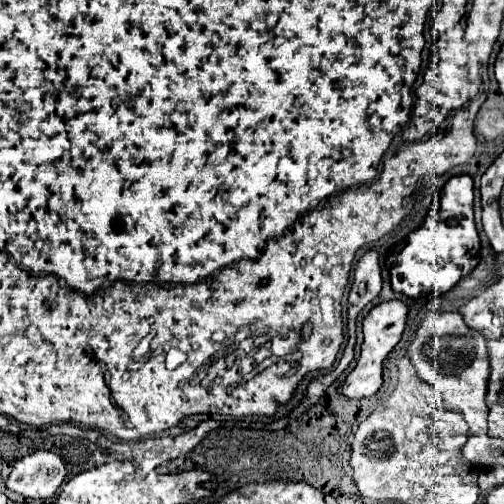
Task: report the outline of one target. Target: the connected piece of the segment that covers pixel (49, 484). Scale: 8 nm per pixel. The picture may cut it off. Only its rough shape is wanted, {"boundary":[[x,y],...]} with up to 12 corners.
{"boundary":[[35,451],[15,461],[5,485],[49,499],[67,469],[59,455]]}

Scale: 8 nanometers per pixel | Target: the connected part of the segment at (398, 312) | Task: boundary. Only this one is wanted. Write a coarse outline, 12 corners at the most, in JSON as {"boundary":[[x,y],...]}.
{"boundary":[[379,303],[363,321],[365,341],[341,393],[371,397],[383,361],[399,343],[409,307]]}

